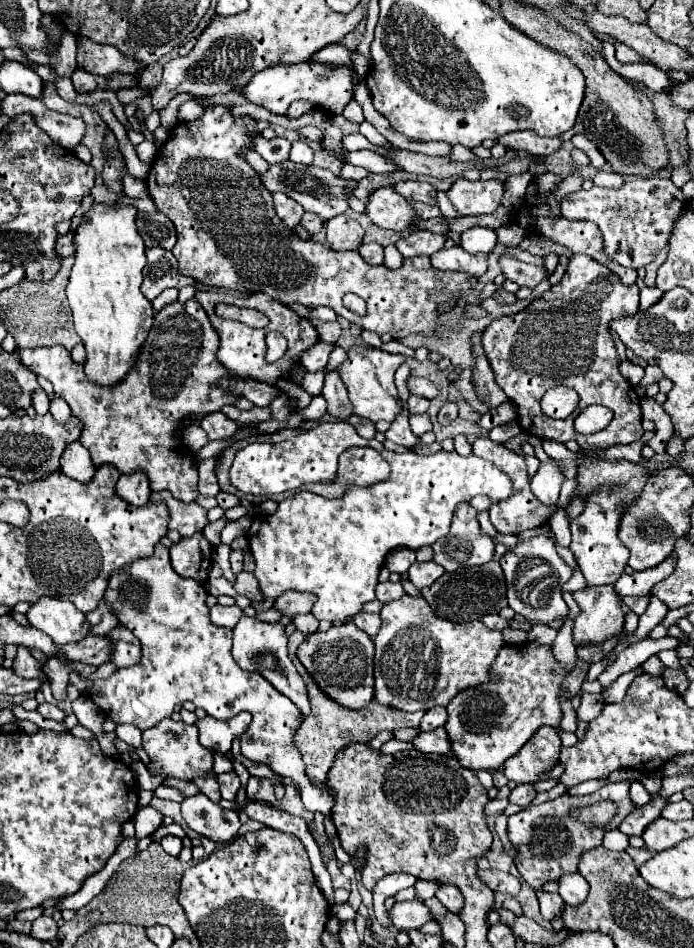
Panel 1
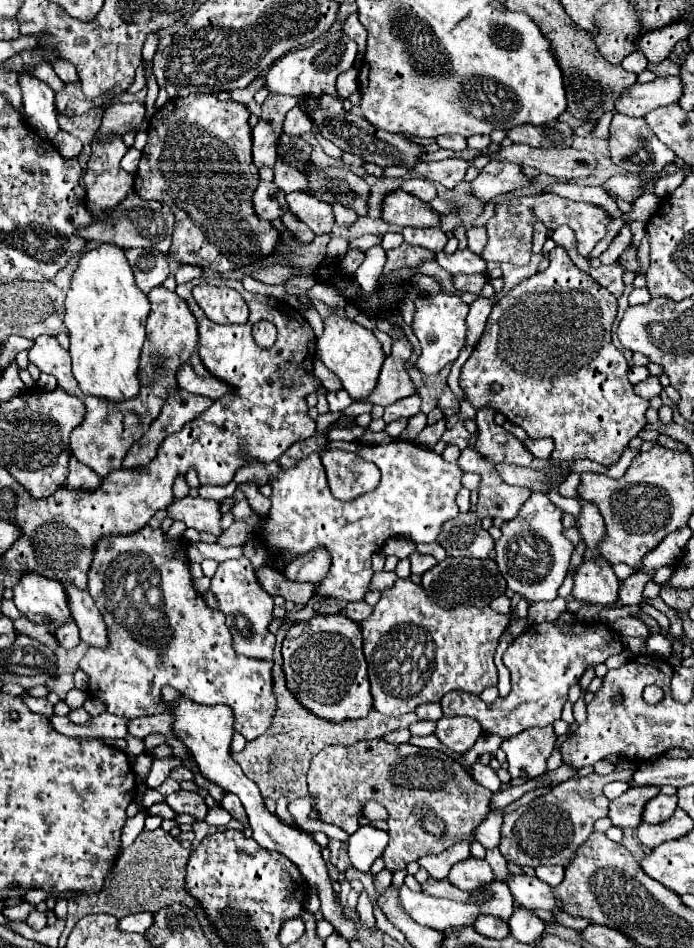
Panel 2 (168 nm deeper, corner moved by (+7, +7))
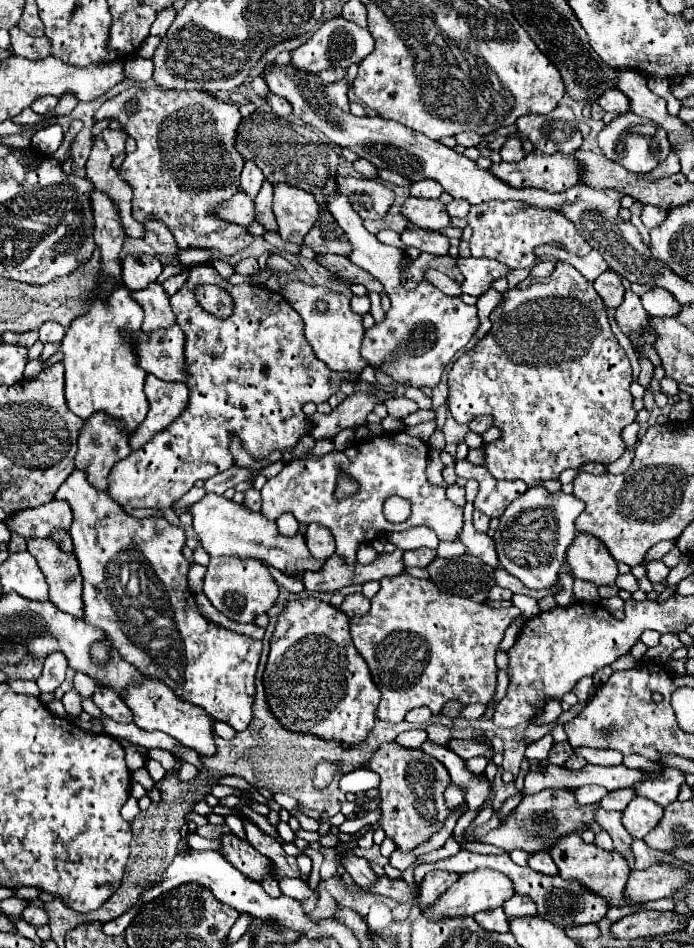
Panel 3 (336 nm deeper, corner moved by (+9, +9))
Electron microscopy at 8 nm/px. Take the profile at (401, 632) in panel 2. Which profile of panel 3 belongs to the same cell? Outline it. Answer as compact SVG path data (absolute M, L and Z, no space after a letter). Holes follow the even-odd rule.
M407 573L381 579L381 589L371 599L369 613L351 619L353 643L367 661L373 681L381 691L377 717L389 723L399 723L405 719L407 711L415 707L429 707L433 715L439 715L443 705L451 699L489 703L497 689L497 647L505 629L519 617L519 613L517 607L491 607L487 603L441 593L429 579L415 579Z

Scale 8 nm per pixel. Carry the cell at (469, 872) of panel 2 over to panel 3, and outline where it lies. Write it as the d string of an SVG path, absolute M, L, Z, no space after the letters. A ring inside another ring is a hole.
M431 871L431 873L427 873L423 883L421 883L421 903L419 903L419 907L423 909L425 905L431 905L457 879L459 879L459 875L451 873L451 871Z

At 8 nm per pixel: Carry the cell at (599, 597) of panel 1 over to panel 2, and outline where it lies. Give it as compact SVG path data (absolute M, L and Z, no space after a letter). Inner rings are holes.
M585 559L575 573L573 595L593 605L609 605L619 599L619 579L613 573L611 563L605 559Z

